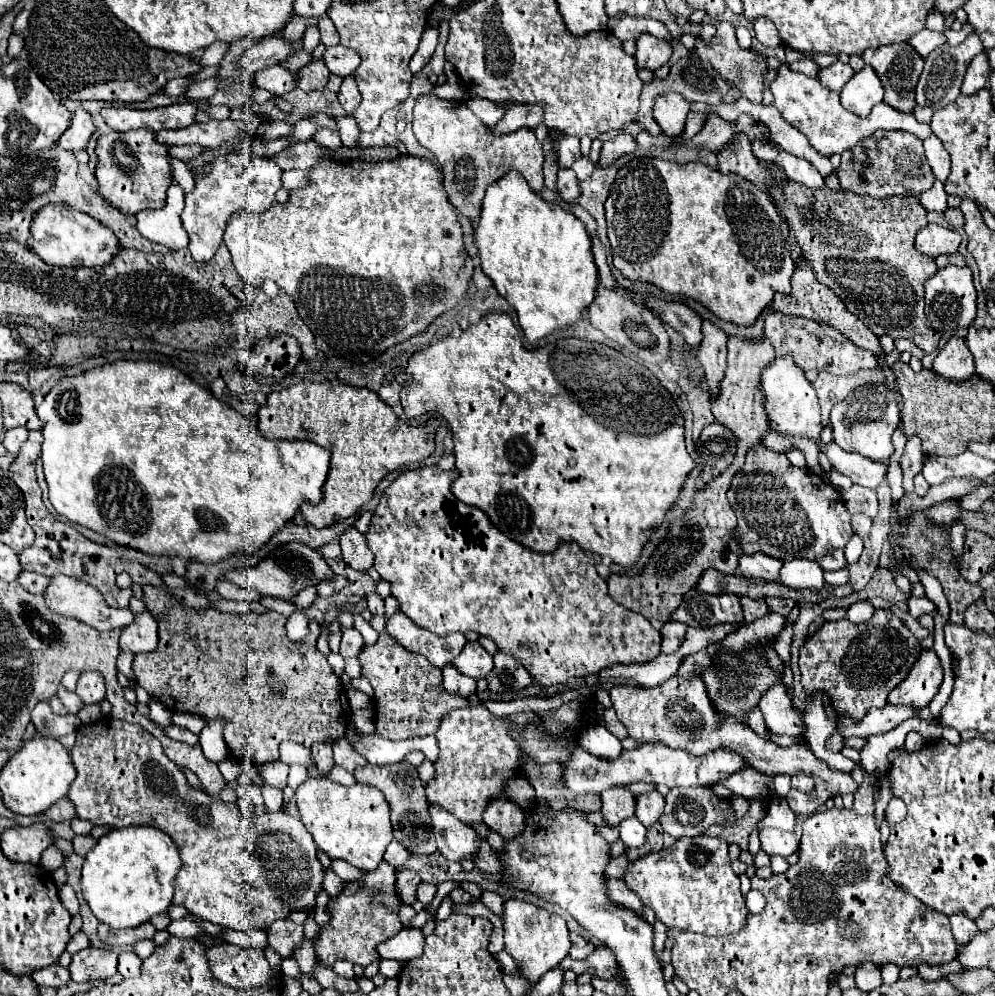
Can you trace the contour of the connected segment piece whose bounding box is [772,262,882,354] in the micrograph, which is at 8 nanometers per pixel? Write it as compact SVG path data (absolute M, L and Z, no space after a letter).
M796 262L796 270L792 274L792 292L790 294L780 294L780 292L774 294L772 308L782 314L800 314L800 316L816 320L816 322L826 322L828 326L834 326L836 330L840 330L844 334L844 338L848 338L856 346L862 346L874 354L878 354L882 350L876 336L870 334L870 330L840 302L840 298L838 298L838 294L834 294L834 290L830 290L828 286L824 286L816 280L814 272L810 270L810 266L806 262Z

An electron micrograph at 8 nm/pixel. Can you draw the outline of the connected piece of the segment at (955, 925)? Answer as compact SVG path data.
M966 912L952 914L950 924L952 924L952 932L954 932L954 938L956 938L958 946L964 946L966 942L970 942L970 938L974 938L974 934L978 932L976 922L972 918L968 918Z

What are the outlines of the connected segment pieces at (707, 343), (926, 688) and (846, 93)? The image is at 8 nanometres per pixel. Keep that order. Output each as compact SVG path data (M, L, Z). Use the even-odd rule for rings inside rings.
M704 320L702 334L704 334L704 338L698 348L698 360L702 362L702 368L706 370L706 378L712 386L712 390L716 390L718 382L724 378L724 372L726 372L728 336L718 326L714 326L710 320Z
M934 648L922 650L906 680L890 692L888 704L924 708L938 694L942 686L942 678L944 678L944 670L940 658L934 654Z
M864 66L860 72L856 72L840 92L842 106L860 118L866 118L872 106L882 102L882 98L884 98L882 80L870 66Z

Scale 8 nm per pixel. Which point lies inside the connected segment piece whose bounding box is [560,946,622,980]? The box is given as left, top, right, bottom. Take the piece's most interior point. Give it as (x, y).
(602, 963)

